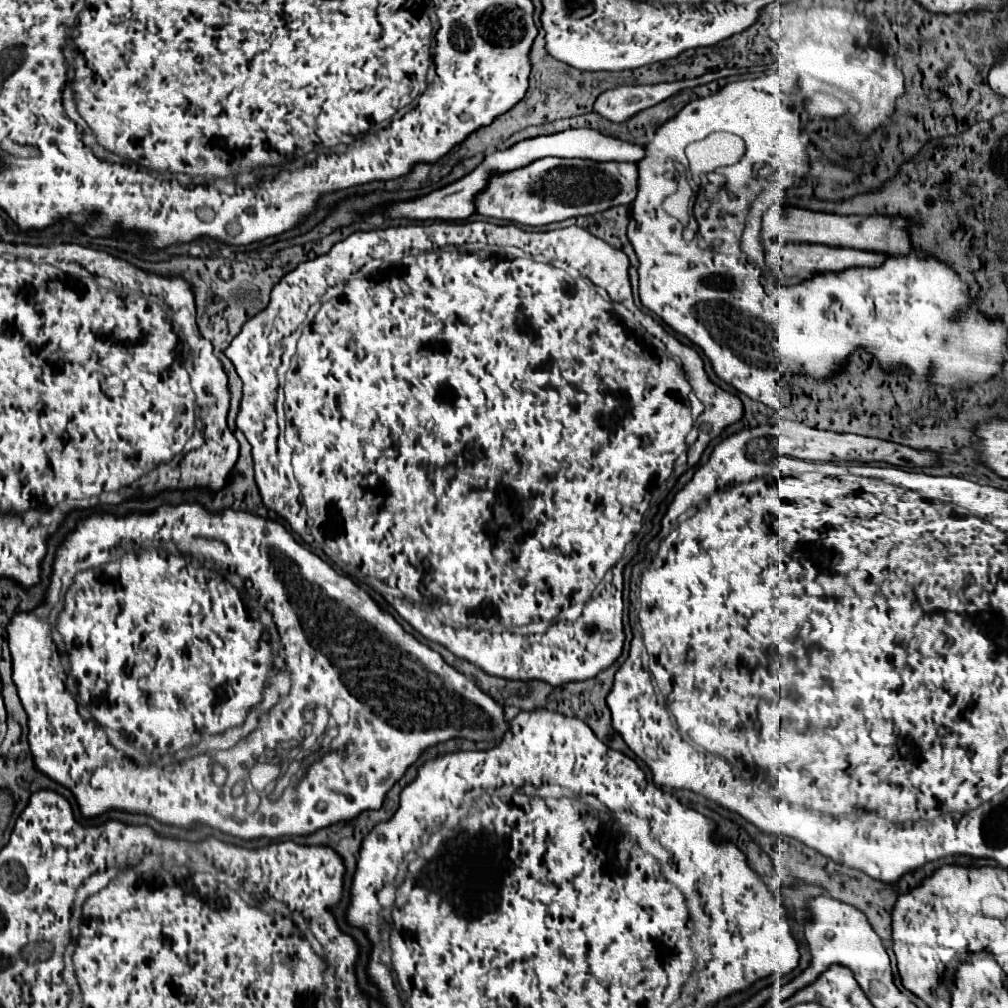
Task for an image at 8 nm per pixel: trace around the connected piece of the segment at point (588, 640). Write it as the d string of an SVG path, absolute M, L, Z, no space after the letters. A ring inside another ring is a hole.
M435 221L435 222L434 222L434 223L432 223L432 224L430 224L430 226L414 226L414 224L410 224L410 226L398 226L398 228L388 228L388 230L374 230L374 232L354 232L354 234L352 234L352 236L348 236L348 238L346 238L346 240L342 240L342 242L338 242L338 244L334 244L334 246L332 246L332 250L330 250L330 252L328 252L328 254L324 254L324 256L318 256L318 258L314 258L314 260L308 260L308 262L302 262L302 264L300 264L300 266L298 266L298 268L296 268L296 270L294 270L294 272L290 272L290 274L286 274L286 276L284 276L284 280L282 280L282 282L278 282L278 284L276 284L276 286L274 286L274 290L272 290L272 296L270 296L270 304L268 304L268 306L266 306L266 308L264 308L264 310L262 310L262 312L260 312L260 314L258 314L258 316L254 316L254 318L250 318L250 320L248 320L248 322L246 322L246 324L244 324L244 326L242 326L242 332L240 332L240 334L238 334L238 336L236 336L236 338L234 338L234 340L232 340L232 344L230 344L230 346L228 346L228 348L226 348L226 356L228 356L228 358L230 358L230 360L232 360L232 364L234 364L234 366L236 366L236 372L238 372L238 376L240 376L240 378L242 378L242 382L244 382L244 396L242 396L242 404L240 404L240 412L238 412L238 418L236 418L236 426L238 426L238 428L240 428L240 430L242 430L242 434L244 434L244 436L246 436L246 440L248 440L248 442L249 442L249 443L250 443L250 445L251 445L251 447L252 447L252 456L254 456L254 472L256 472L256 484L258 484L258 488L260 488L260 494L262 494L262 500L264 500L264 504L266 504L266 508L270 508L270 510L274 510L274 512L276 512L276 513L277 513L277 514L278 514L278 515L279 515L279 516L282 516L282 518L284 518L284 520L286 520L286 521L287 521L287 522L288 522L288 523L289 523L289 524L290 524L290 526L291 526L291 528L292 528L292 529L293 529L293 530L294 530L294 531L295 531L295 532L296 532L296 533L298 533L298 534L300 534L300 535L301 535L301 536L302 536L302 538L303 538L303 539L304 539L304 540L305 540L305 539L306 539L306 542L312 542L312 536L314 536L314 544L318 544L318 548L322 548L322 550L324 550L324 552L326 552L326 554L328 554L328 556L332 556L332 558L334 558L334 562L340 562L340 564L342 564L342 566L344 566L344 572L346 572L346 574L350 574L350 576L352 576L352 578L356 578L356 580L358 580L358 582L364 582L364 584L370 584L370 588L374 588L374 590L376 590L376 592L378 592L378 594L382 594L382 596L384 596L384 598L386 598L386 602L388 602L388 604L390 604L390 606L394 606L394 608L396 608L396 612L398 612L398 614L400 614L400 616L402 616L402 618L404 618L404 620L406 620L406 622L408 622L408 624L410 624L410 626L412 626L412 628L414 628L414 630L418 630L418 632L420 632L420 634L422 634L422 636L424 636L424 638L426 638L426 640L432 640L432 642L438 642L438 644L442 644L442 646L446 646L446 648L448 648L448 650L450 650L450 652L452 652L452 654L456 654L456 656L458 656L458 658L464 658L464 660L468 660L468 662L472 662L472 664L476 664L476 666L478 666L478 668L482 668L482 670L484 670L484 672L488 672L488 674L496 674L496 676L506 676L506 678L510 678L510 680L544 680L544 682L548 682L548 684L550 684L550 686L560 686L560 684L566 684L566 682L576 682L576 680L588 680L588 678L594 678L594 676L596 676L596 674L598 674L598 672L602 672L602 670L606 670L606 668L608 668L608 666L612 666L612 662L614 662L614 660L616 660L616 658L618 658L618 656L620 656L620 652L622 652L622 644L624 644L624 632L622 632L622 612L624 612L624 602L623 602L623 570L624 570L624 568L625 568L625 566L626 566L626 565L627 565L627 564L628 564L628 563L629 563L629 562L630 562L630 560L631 560L631 559L632 559L632 558L633 558L633 557L634 557L634 555L635 555L635 554L636 554L636 553L637 553L637 551L638 551L638 544L639 544L639 542L640 542L640 538L637 538L637 539L636 539L636 540L634 540L634 541L633 541L633 542L631 542L631 543L630 543L630 544L628 544L628 542L630 542L630 540L632 540L632 538L634 538L634 536L636 536L636 534L638 534L638 532L640 532L640 528L642 528L642 518L644 518L644 514L646 514L646 510L648 510L648 506L650 506L650 486L654 486L654 480L656 480L656 476L658 476L658 474L672 474L672 468L674 468L674 460L676 460L676 458L678 458L678 456L679 456L679 458L678 458L678 459L677 459L677 460L676 460L676 462L675 462L675 465L681 465L681 464L686 464L686 462L687 462L687 463L688 463L688 465L689 465L689 466L691 466L691 467L692 467L692 466L695 466L695 465L697 465L697 464L698 464L698 463L699 463L699 461L700 461L700 456L702 456L702 452L704 452L704 448L706 448L706 446L708 446L708 442L710 442L710 440L714 440L714 438L718 438L718 436L720 436L720 432L722 432L722 430L724 430L724 428L726 428L726 426L728 426L728 424L734 424L734 422L738 422L738 420L740 420L740 418L742 418L742 400L740 400L740 398L738 398L738 396L736 396L736 394L730 394L730 392L726 392L726 390L722 390L722 388L720 388L720 386L716 386L716 384L714 384L714 382L712 382L712 380L710 380L710 378L708 378L708 374L706 374L706 370L704 370L704 360L702 360L702 358L700 358L700 356L698 356L698 354L696 354L696 350L694 350L694 348L690 348L690 346L686 346L686 344L682 344L682 342L678 342L678 340L676 340L676 338L674 338L674 336L672 336L672 334L668 334L668 332L666 332L666 330L664 330L664 328L663 328L663 327L662 327L662 326L660 326L660 324L658 324L658 322L657 322L657 321L655 321L655 320L654 320L654 319L653 319L653 318L652 318L652 316L650 316L650 315L649 315L649 314L646 314L646 313L645 313L645 312L644 312L644 311L641 311L641 309L640 309L640 308L638 308L638 307L637 307L637 306L636 306L636 304L634 304L634 298L633 298L633 295L632 295L632 291L631 291L631 284L630 284L630 280L628 280L628 258L626 258L626 254L624 254L624 252L622 252L622 250L616 250L616 248L612 248L612 246L610 246L610 244L606 244L606 242L602 242L602 240L598 240L598 238L594 238L594 236L592 236L592 234L590 234L590 232L588 232L588 230L582 230L582 228L578 228L578 226L570 226L570 228L562 228L562 230L552 230L552 232L524 232L524 230L522 230L522 228L519 228L519 227L518 227L518 226L516 226L516 225L515 225L515 224L508 224L508 225L506 225L506 226L502 226L502 225L496 225L496 224L493 224L493 223L490 223L490 222L488 222L488 221L487 221L487 222L486 222L486 221L476 221L476 222L465 222L465 223L458 223L458 222L452 222L452 221L451 221L451 222L450 222L450 221L447 221L447 222L446 222L446 221ZM339 282L343 282L343 283L344 283L344 284L346 284L346 286L344 286L344 296L340 296L340 298L332 298L332 300L330 300L330 302L324 302L324 304L322 304L322 308L320 308L320 310L318 310L318 314L316 314L316 316L314 316L314 322L312 322L312 326L310 326L310 330L304 330L304 332L302 332L302 328L298 328L298 326L300 326L300 324L302 324L302 322L304 322L304 318L306 318L306 312L308 312L308 310L310 310L310 306L312 306L312 304L316 304L316 302L320 302L320 298L322 298L322 294L324 294L324 292L326 292L326 290L328 290L328 288L332 288L332 286L336 286L336 284L338 284L338 283L339 283ZM444 308L446 308L446 316L430 316L430 312L444 312ZM640 324L644 324L644 328L646 328L646 330L648 330L648 332L650 332L650 334L654 334L654 338L656 338L656 340L658 340L658 342L662 342L662 346L666 346L666 350L660 350L660 348L658 348L658 346L654 346L654 344L650 344L650 342L644 342L644 340L642 340L642 338L640 338L640 336L638 336L638 334L636 334L636 332L634 332L634 328L636 328L636 326L640 326ZM690 404L703 404L703 412L702 412L702 414L700 414L700 416L698 416L698 420L696 420L696 424L698 424L698 430L700 430L700 434L698 434L698 432L699 432L699 431L692 431L692 432L691 432L691 434L690 434L690 435L688 435L688 436L687 436L687 437L686 437L686 434L688 434L688 432L690 432L690 428L692 428L692 427L693 427L693 426L694 426L694 421L693 421L693 419L692 419L692 414L691 414L691 410L690 410ZM284 410L286 410L286 418L288 418L288 422L290 422L290 424L292 424L292 426L294 426L294 430L296 430L296 434L298 434L298 442L296 442L296 444L294 444L294 446L292 446L292 448L294 448L294 454L292 454L292 453L293 453L293 450L292 450L292 449L291 449L291 448L290 448L290 446L289 446L289 445L288 445L288 444L287 444L287 443L286 443L286 441L285 441L285 437L284 437L284 436L278 436L278 435L279 435L279 426L278 426L278 422L277 422L277 414L276 414L276 413L285 413L285 411L284 411ZM610 568L612 568L612 572L613 572L613 579L612 579L612 581L611 581L611 583L610 583L610 584L606 584L606 588L604 588L604 592L602 592L602 594L598 594L598 596L596 596L596 598L594 598L594 600L590 600L590 598L592 598L592 590L594 590L594 586L596 586L596 584L598 584L598 582L600 582L600 580L602 580L602 578L604 578L604 574L606 574L606 572L608 572L608 570L610 570ZM576 602L584 602L584 610L582 610L582 614L580 614L580 616L578 616L578 618L576 618L576 620L574 620L574 622L566 622L566 620L560 620L560 610L562 610L562 608L564 608L564 606L570 606L570 604L576 604Z

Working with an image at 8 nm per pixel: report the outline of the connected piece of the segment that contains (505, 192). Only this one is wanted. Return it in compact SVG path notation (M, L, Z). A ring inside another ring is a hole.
M576 158L536 160L518 172L494 176L490 188L478 196L478 212L488 218L510 220L522 226L546 226L578 216L592 216L614 206L628 206L638 192L638 166L632 162L590 162Z

